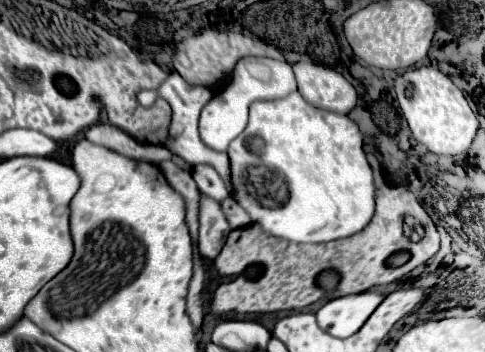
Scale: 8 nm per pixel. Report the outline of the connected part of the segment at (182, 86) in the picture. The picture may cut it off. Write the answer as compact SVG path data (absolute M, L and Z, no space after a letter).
M170 72L170 76L154 92L160 92L160 98L164 98L172 106L172 124L170 124L170 138L166 142L166 148L168 150L174 150L178 156L182 156L192 166L202 164L202 162L212 164L218 170L218 174L224 178L224 182L226 182L228 180L228 174L230 174L226 152L212 152L210 148L206 148L202 144L202 140L198 136L200 108L212 98L212 90L206 88L206 86L192 86L178 72Z

